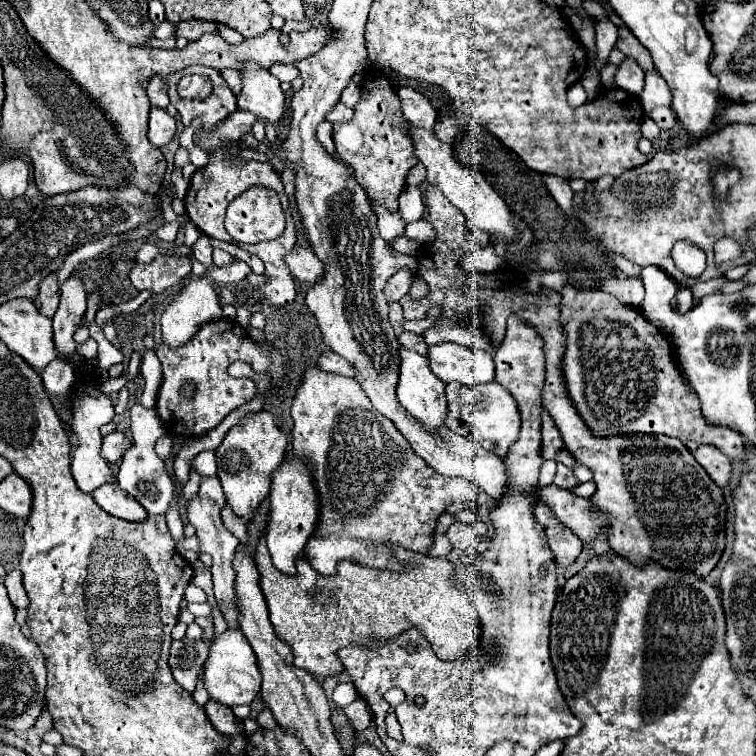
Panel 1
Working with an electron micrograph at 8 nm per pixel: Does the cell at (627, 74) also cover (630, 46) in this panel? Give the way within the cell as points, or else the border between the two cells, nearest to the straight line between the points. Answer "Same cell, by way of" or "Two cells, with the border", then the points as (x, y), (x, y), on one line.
Two cells, with the border (626, 57), (634, 58), (637, 61), (637, 64), (645, 71)

